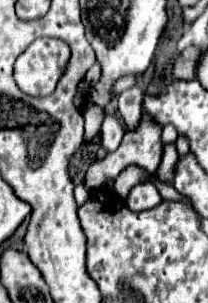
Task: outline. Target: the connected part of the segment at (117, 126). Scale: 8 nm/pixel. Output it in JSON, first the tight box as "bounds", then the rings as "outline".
{"bounds":[100,116,124,152],"outline":[[[106,116],[102,122],[102,130],[100,130],[102,148],[106,152],[114,152],[120,144],[122,136],[124,136],[124,126],[120,124],[120,120],[116,116]]]}

